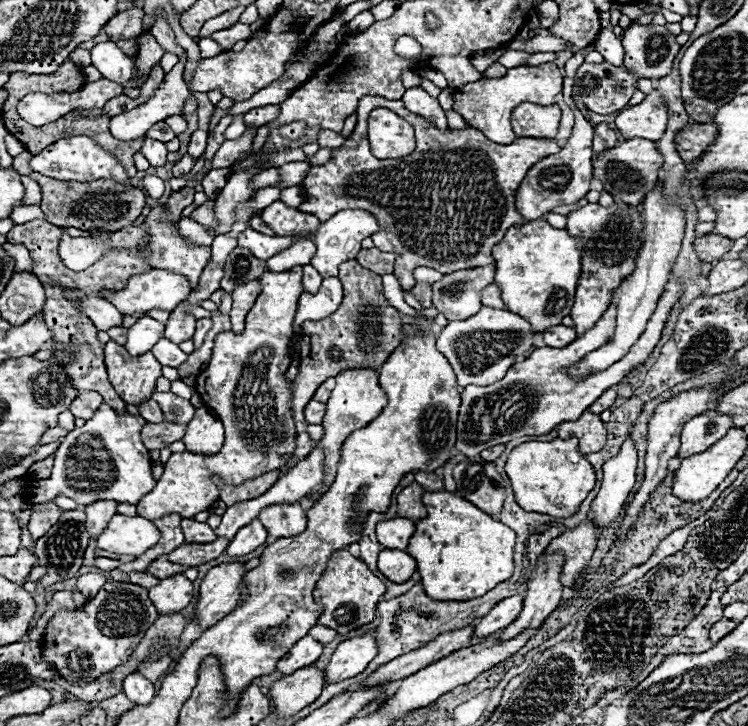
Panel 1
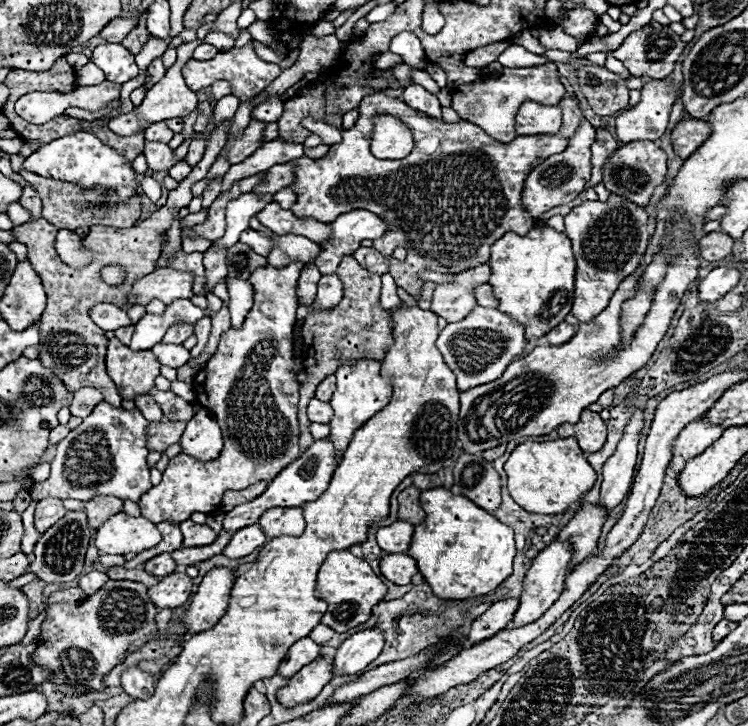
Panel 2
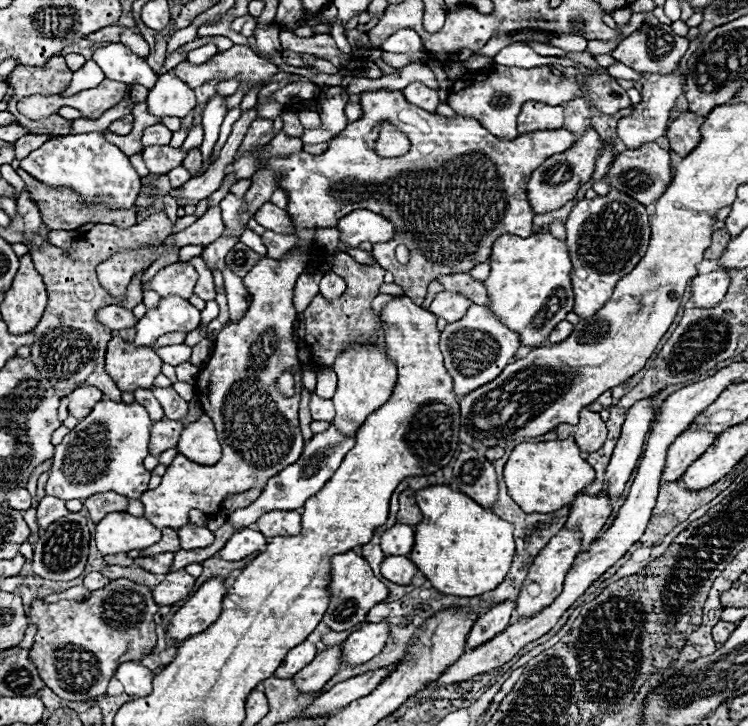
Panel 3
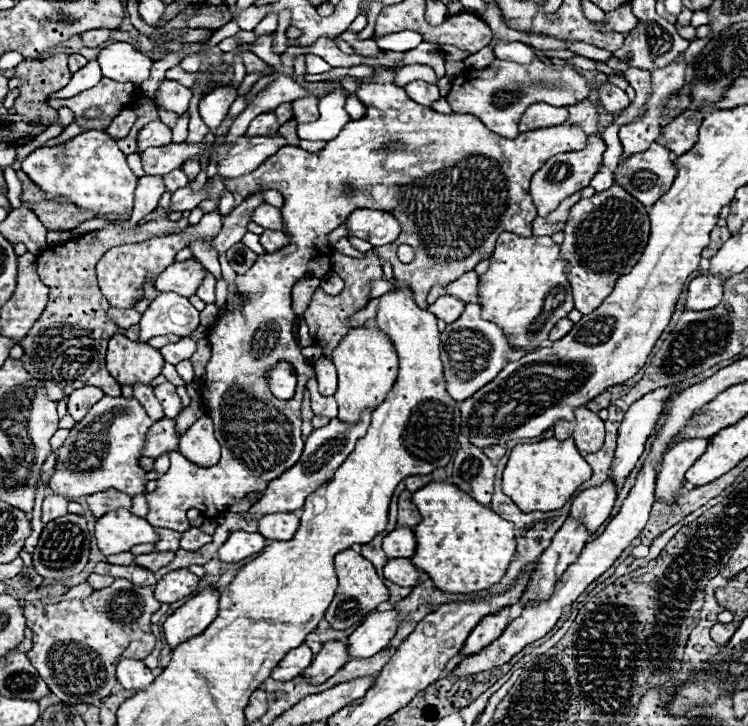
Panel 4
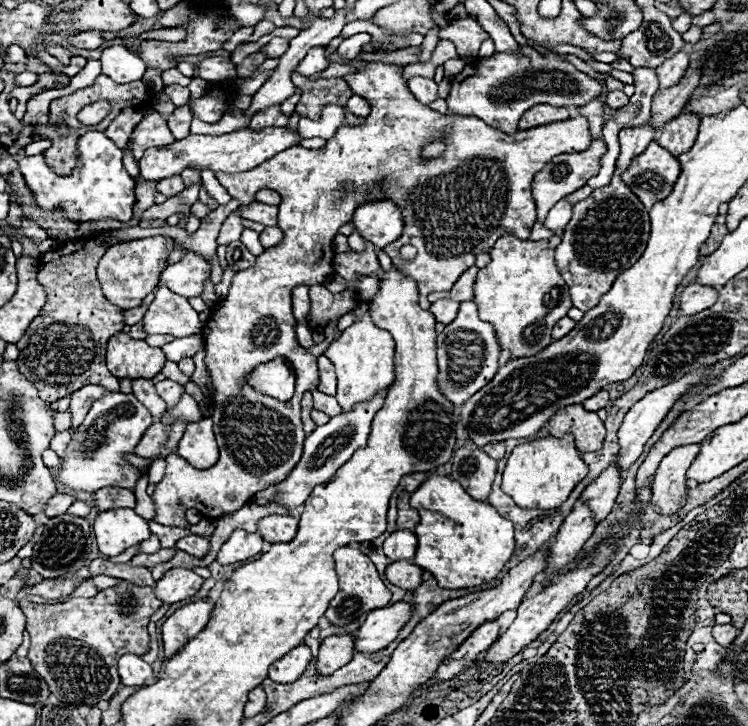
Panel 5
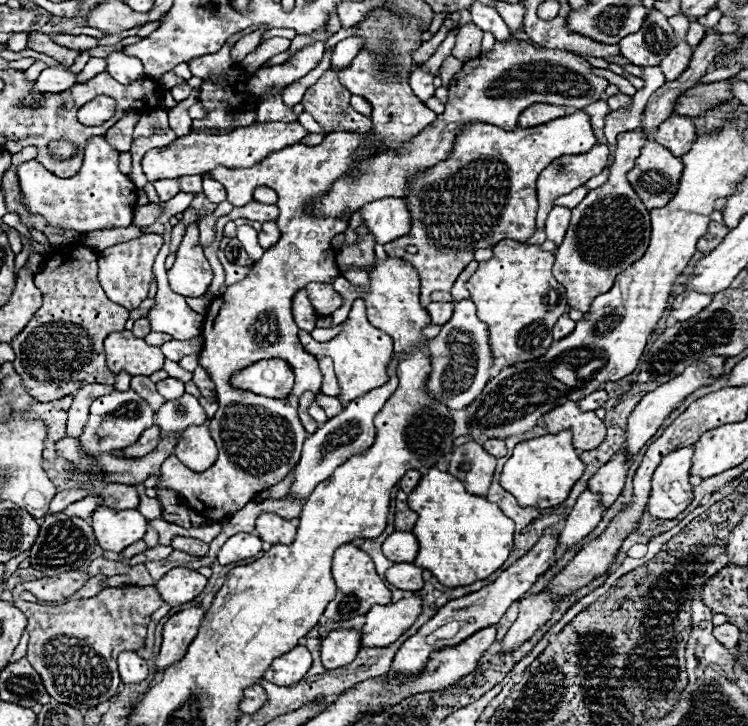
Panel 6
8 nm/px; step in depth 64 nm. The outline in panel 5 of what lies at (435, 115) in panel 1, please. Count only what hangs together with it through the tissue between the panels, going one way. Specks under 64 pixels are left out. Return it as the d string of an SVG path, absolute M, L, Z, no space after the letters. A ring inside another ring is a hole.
M414 76L408 80L408 88L410 92L422 102L422 104L430 104L432 100L438 98L436 94L436 82L432 78L422 78L422 76Z

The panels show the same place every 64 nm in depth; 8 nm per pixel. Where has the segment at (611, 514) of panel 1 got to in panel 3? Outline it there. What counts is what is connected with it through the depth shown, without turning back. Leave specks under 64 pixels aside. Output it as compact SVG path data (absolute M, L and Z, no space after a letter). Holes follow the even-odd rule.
M644 398L636 402L622 424L622 434L618 438L618 444L614 448L612 460L606 468L606 492L612 500L618 500L624 492L626 482L630 480L632 470L636 468L636 462L642 454L642 444L646 440L646 434L650 430L650 424L654 422L656 408L652 406L652 398Z

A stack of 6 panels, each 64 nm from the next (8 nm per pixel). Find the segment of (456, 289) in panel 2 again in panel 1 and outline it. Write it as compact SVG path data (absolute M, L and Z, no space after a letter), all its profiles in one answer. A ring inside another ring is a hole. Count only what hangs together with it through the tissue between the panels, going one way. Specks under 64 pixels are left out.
M478 266L478 268L468 268L468 270L458 270L458 272L446 274L440 282L432 284L434 308L440 314L444 314L448 320L468 318L470 314L476 314L478 308L482 308L480 292L482 292L482 288L486 288L492 282L494 282L494 266Z

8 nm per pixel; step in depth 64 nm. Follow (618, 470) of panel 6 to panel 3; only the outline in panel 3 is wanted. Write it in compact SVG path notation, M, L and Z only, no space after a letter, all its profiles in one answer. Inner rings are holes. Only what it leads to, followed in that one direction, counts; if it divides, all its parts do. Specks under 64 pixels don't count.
M606 490L598 492L598 494L580 494L572 506L570 506L570 516L566 526L574 528L574 530L582 530L584 538L584 550L590 546L590 542L594 542L598 538L600 528L606 524L608 516L612 512L612 500L606 494Z

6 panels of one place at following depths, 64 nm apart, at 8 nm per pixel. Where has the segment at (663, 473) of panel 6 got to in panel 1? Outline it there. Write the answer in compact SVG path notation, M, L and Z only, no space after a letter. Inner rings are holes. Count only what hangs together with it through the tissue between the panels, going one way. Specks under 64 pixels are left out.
M706 410L700 416L694 416L690 422L686 422L680 438L680 458L694 456L698 452L704 452L708 446L718 442L726 434L726 430L732 428L732 422L728 416L720 416L714 410Z

